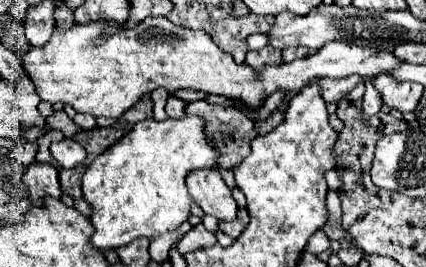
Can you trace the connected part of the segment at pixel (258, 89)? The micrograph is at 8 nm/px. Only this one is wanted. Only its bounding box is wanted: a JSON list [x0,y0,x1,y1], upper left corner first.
[21,17,399,119]

